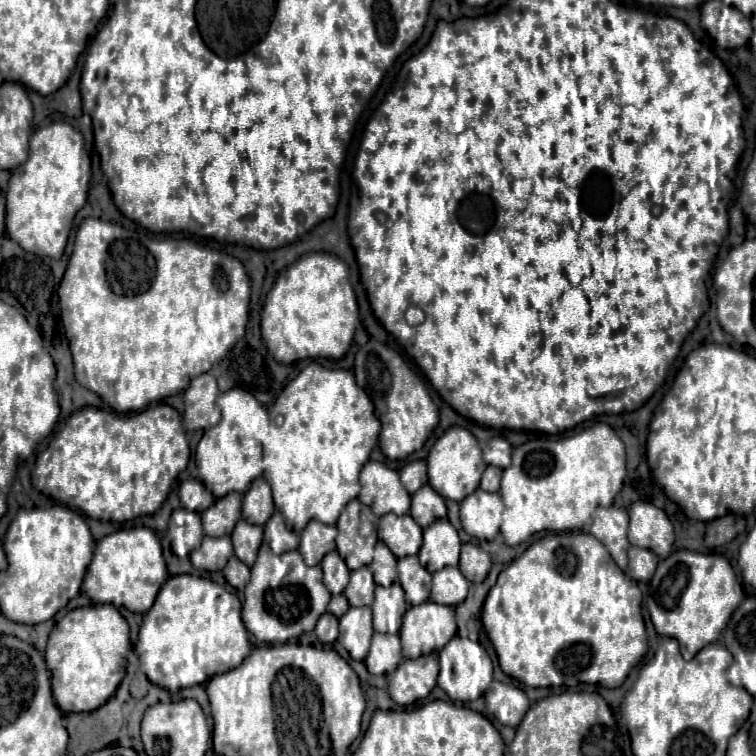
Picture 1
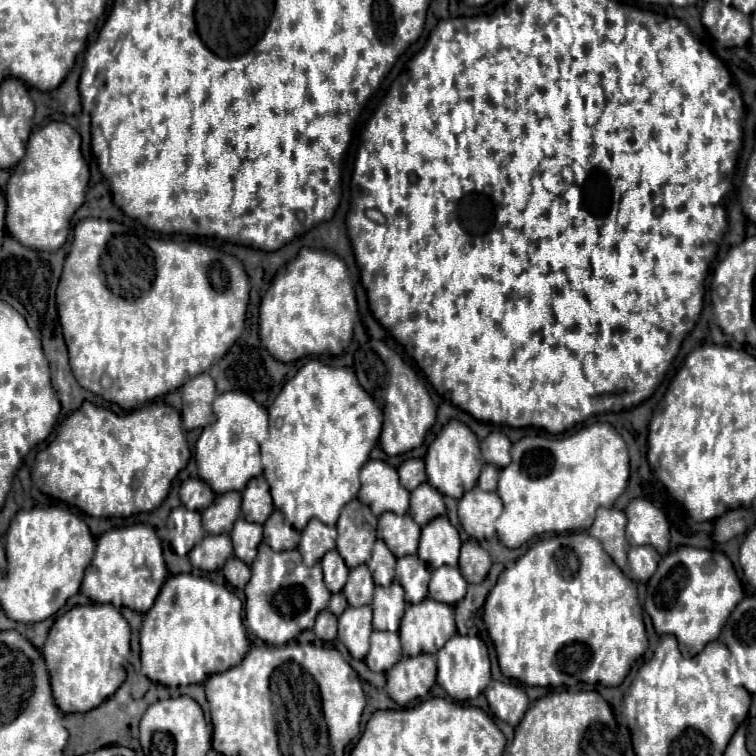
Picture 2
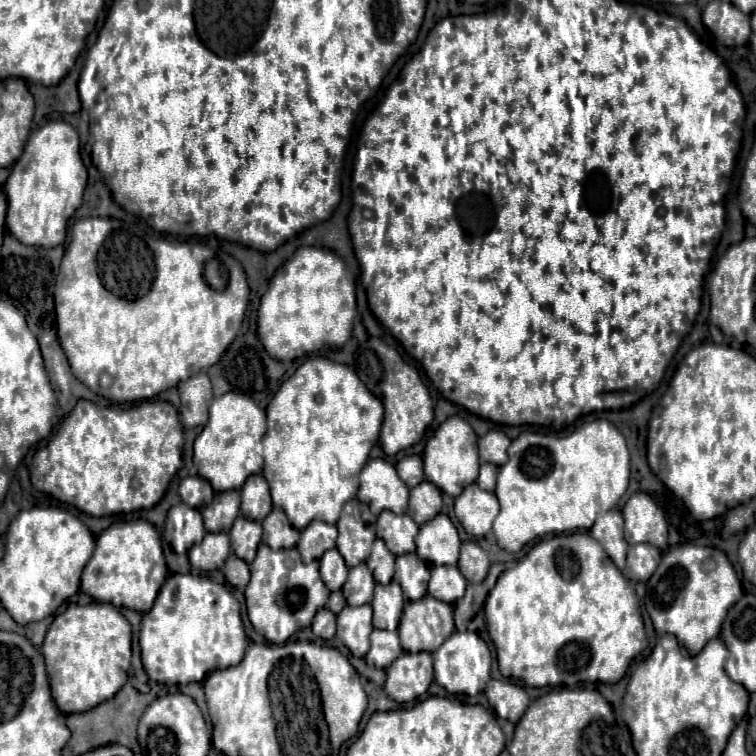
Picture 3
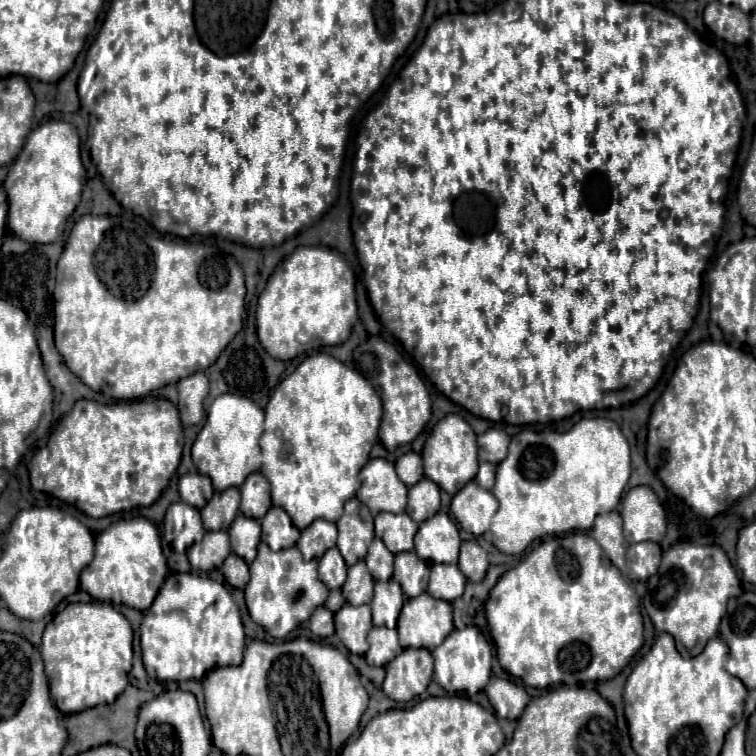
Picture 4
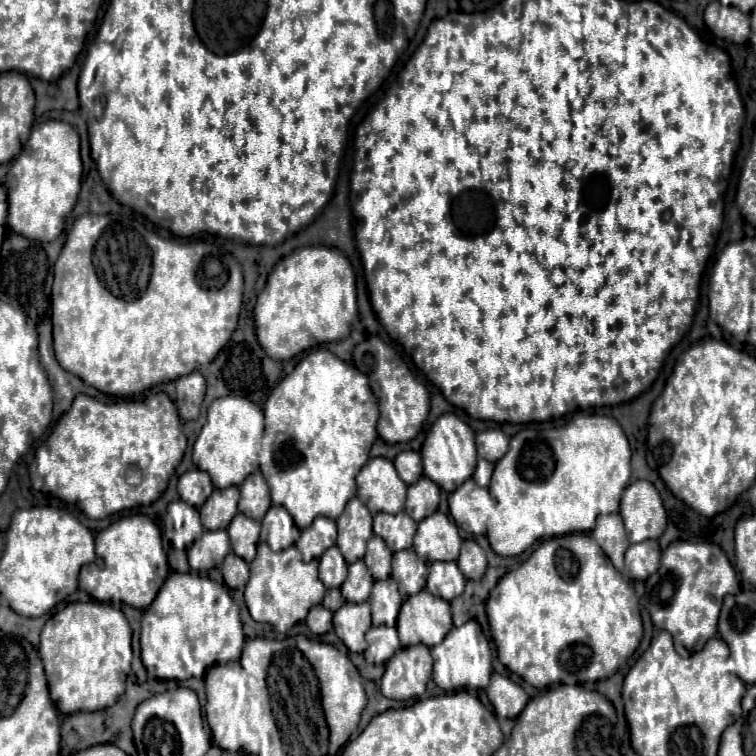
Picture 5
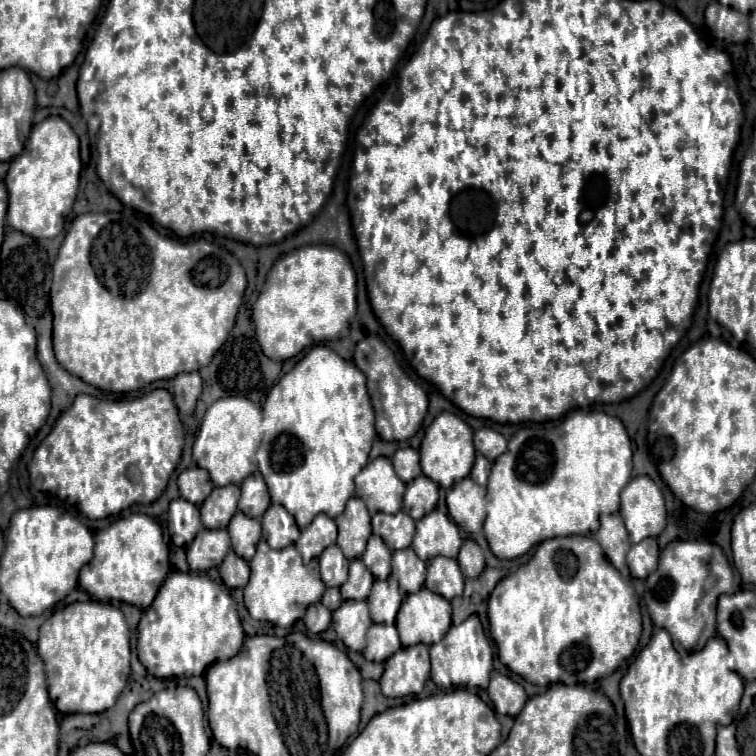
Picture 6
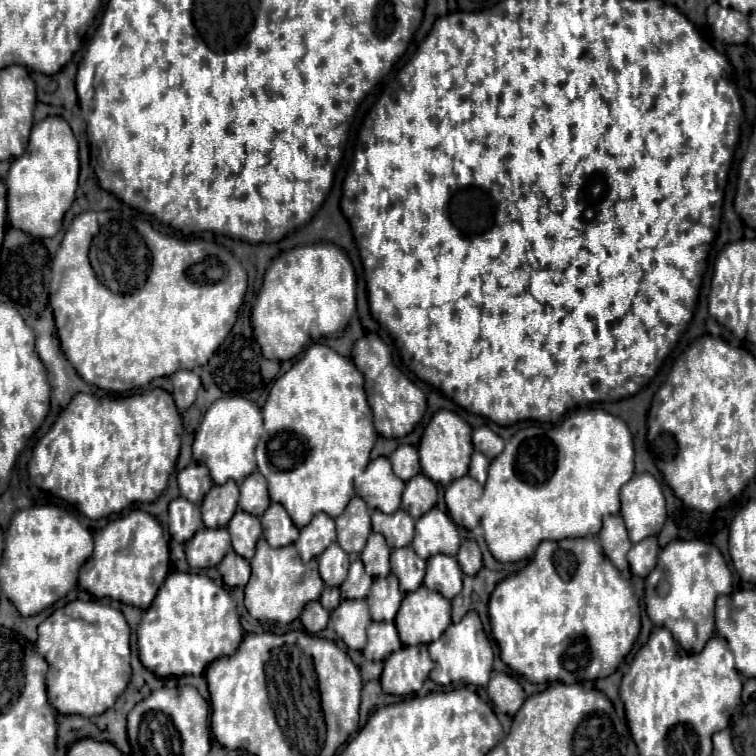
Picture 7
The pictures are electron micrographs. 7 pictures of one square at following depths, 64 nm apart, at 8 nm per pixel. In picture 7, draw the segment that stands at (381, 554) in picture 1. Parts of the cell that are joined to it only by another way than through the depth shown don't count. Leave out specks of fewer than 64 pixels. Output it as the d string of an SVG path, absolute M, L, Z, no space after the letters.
M370 534L368 542L366 542L366 548L364 552L360 554L364 566L366 566L366 572L374 578L380 578L380 576L388 576L390 574L390 548L384 540L384 536L380 534Z

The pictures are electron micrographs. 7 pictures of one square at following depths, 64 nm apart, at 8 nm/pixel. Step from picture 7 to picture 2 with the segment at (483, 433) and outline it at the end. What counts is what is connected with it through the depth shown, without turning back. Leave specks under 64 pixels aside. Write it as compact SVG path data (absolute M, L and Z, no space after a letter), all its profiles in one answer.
M492 432L486 440L480 442L484 462L500 466L500 468L508 466L510 464L510 446L512 446L512 442L506 438L506 434Z

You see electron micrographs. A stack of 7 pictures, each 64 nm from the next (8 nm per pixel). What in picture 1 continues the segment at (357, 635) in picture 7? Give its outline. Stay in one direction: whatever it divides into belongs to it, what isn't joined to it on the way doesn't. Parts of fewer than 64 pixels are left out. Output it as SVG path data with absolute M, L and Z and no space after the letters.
M368 606L350 608L340 618L338 642L350 652L352 660L364 660L368 654L368 644L372 638L372 610Z

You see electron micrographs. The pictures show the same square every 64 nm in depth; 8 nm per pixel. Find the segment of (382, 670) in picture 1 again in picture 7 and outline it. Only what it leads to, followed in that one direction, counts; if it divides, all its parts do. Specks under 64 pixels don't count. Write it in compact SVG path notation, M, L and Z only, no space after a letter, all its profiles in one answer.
M372 622L368 626L368 644L362 650L366 660L384 660L400 648L402 648L402 642L398 638L398 632L396 632L394 624Z

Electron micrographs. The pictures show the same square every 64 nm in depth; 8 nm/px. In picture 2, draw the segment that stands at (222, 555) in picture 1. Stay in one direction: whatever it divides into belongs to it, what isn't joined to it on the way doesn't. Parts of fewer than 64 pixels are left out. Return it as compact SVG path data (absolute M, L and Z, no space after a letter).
M224 534L224 536L204 536L204 540L196 548L192 548L188 558L194 568L212 572L220 570L230 554L232 554L232 542L230 536Z

